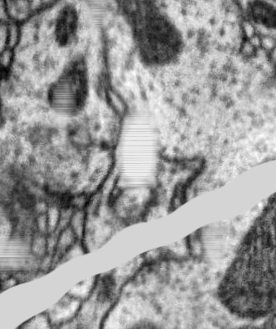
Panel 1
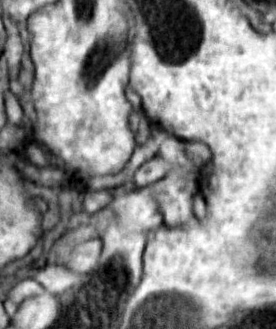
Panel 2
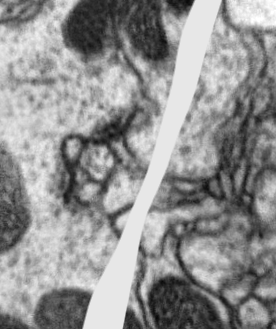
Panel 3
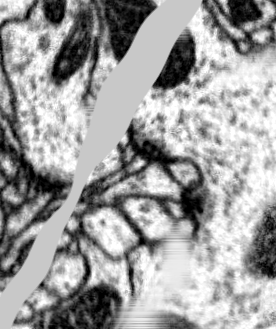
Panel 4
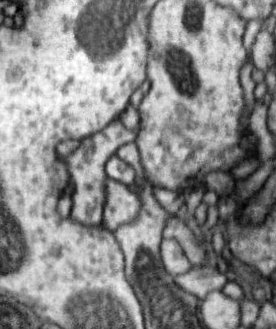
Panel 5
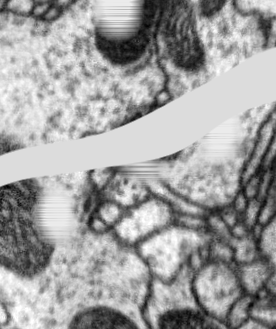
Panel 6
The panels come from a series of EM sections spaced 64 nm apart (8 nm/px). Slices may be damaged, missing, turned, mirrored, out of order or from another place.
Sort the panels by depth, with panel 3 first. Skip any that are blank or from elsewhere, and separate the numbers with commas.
3, 6, 4, 2, 5, 1

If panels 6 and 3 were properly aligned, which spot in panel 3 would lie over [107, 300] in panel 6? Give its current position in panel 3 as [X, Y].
[76, 280]

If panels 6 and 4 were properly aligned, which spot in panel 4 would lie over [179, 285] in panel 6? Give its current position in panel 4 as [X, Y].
[100, 265]

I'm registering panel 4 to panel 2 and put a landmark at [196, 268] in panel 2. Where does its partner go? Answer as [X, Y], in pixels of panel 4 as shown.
[184, 292]

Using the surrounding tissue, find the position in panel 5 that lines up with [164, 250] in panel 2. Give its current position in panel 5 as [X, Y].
[101, 247]

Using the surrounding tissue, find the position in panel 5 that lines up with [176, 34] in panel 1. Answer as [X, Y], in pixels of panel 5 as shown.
[86, 20]

